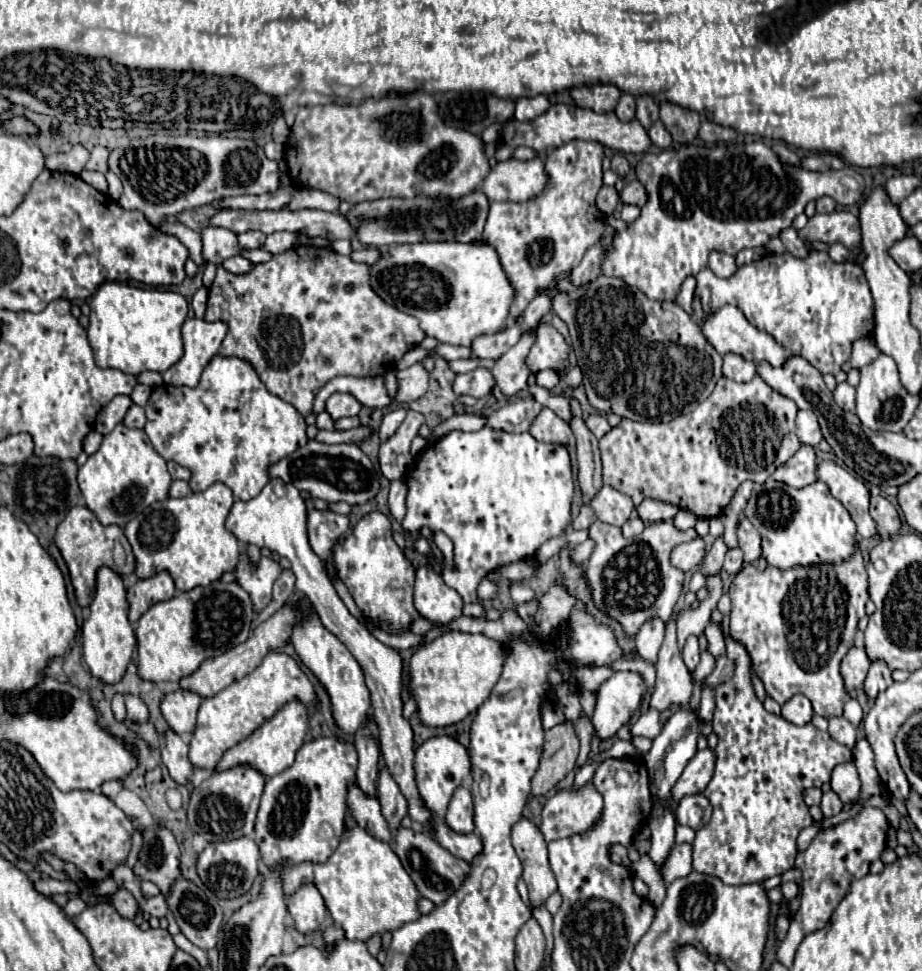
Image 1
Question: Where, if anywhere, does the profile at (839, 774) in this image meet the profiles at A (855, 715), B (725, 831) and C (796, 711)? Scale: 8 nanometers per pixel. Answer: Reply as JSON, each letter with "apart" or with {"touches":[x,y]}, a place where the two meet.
{"A":"apart","B":{"touches":[836,767]},"C":"apart"}

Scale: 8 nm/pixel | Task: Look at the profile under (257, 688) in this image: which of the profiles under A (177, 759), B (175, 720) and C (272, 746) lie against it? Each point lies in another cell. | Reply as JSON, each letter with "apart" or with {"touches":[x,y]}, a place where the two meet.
{"A":{"touches":[188,755]},"B":{"touches":[196,716]},"C":{"touches":[264,722]}}

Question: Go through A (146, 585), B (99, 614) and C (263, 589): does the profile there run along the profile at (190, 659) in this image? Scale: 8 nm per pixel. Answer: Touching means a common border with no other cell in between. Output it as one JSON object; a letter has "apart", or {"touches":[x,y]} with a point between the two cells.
{"A":{"touches":[153,604]},"B":{"touches":[136,639]},"C":{"touches":[248,594]}}

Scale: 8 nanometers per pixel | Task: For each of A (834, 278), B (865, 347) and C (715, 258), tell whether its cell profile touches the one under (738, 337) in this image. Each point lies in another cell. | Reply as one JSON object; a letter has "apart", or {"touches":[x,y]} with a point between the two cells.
{"A":{"touches":[753,324]},"B":"apart","C":"apart"}

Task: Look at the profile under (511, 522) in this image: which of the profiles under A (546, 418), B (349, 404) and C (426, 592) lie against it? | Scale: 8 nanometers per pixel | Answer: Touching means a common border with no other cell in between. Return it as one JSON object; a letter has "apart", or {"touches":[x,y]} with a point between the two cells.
{"A":{"touches":[546,442]},"B":"apart","C":{"touches":[452,588]}}

